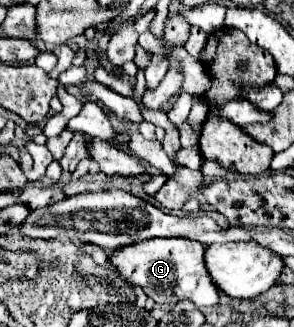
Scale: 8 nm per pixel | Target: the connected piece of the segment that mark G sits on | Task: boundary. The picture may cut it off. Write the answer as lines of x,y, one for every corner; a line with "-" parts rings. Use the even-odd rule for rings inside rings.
152,238
146,242
138,242
134,246
124,246
110,256
114,270
128,282
138,284
146,290
146,294
158,302
174,302
180,298
188,298
196,304
196,308
216,306
220,302
220,294
204,264
206,248
202,242
188,238

